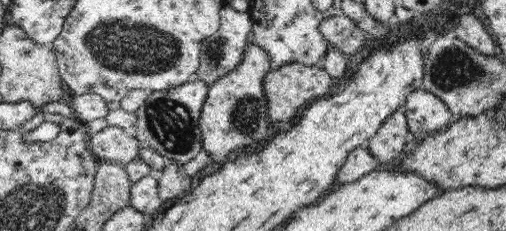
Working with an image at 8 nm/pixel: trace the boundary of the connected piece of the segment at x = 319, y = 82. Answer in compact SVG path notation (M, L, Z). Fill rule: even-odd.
M289 63L277 70L271 69L264 78L264 91L268 100L268 114L272 121L286 122L297 116L299 108L314 103L332 93L335 78L321 65L313 67L301 63Z

